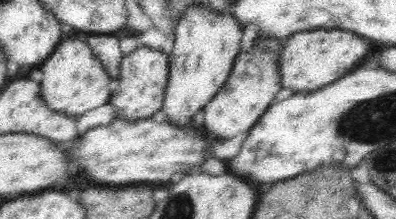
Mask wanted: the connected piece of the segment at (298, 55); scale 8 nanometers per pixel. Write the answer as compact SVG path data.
M311 30L293 34L279 54L279 86L293 92L309 92L325 86L347 72L353 72L357 62L367 54L367 44L361 36L345 30Z

